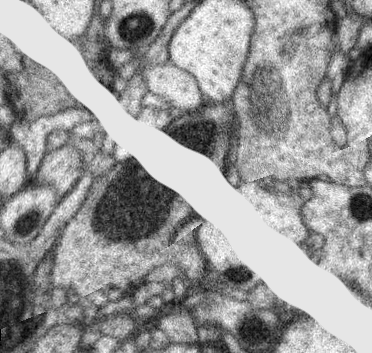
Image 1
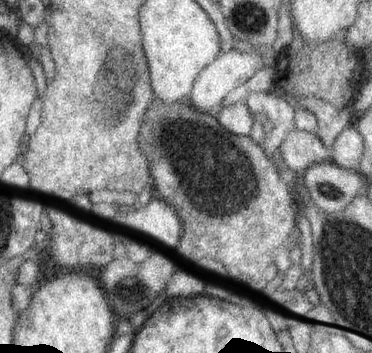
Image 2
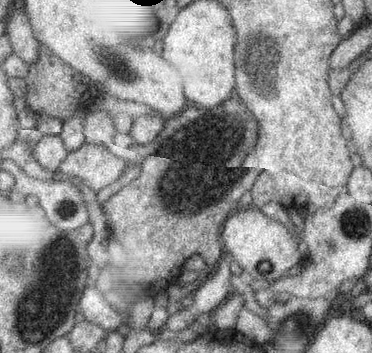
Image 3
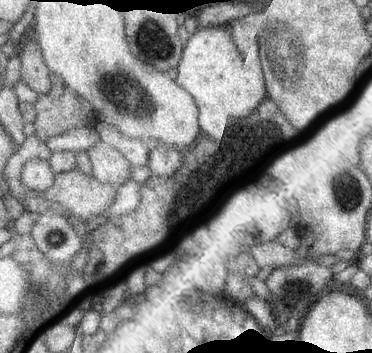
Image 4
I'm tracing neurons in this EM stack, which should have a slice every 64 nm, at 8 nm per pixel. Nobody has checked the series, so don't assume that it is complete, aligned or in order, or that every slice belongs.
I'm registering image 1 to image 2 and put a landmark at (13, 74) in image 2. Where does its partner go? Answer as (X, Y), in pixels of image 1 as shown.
(364, 88)

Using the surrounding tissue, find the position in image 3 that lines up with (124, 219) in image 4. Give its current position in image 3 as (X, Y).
(133, 190)

